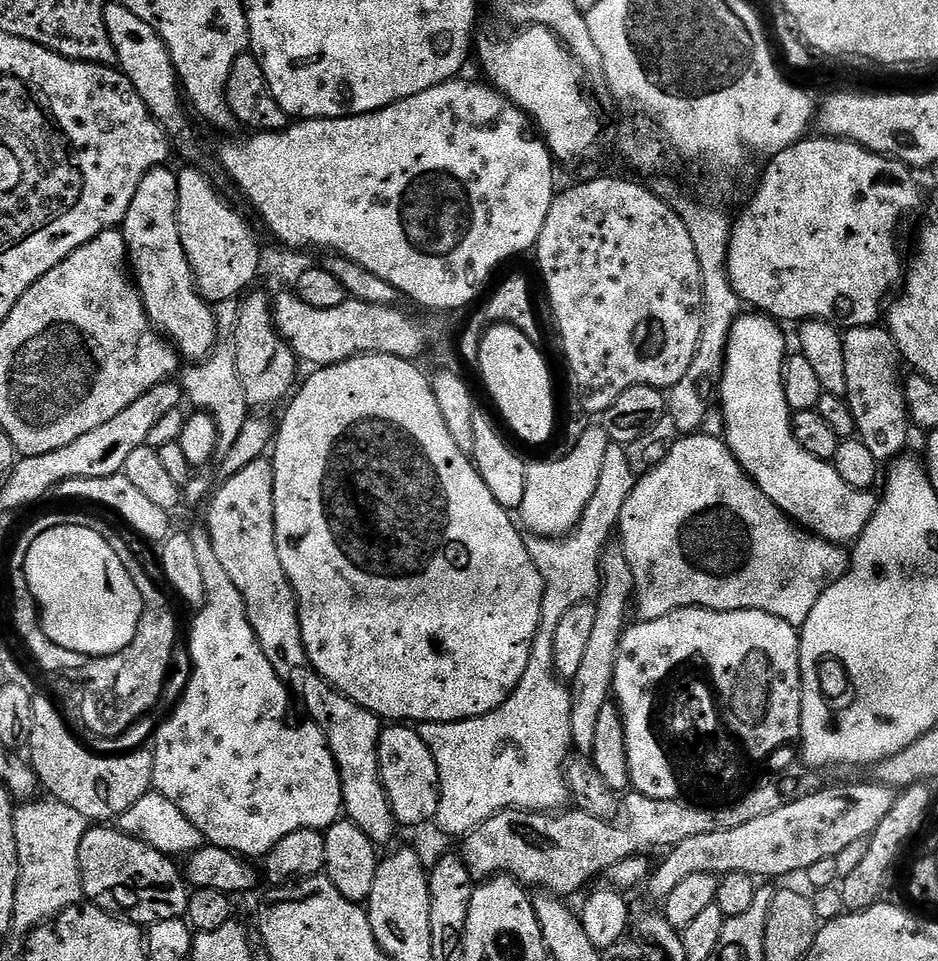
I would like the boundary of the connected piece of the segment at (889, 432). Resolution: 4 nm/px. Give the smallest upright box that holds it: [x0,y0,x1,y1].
[843,326,912,461]

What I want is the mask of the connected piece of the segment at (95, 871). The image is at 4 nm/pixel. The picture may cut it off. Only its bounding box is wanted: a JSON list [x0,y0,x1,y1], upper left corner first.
[78,827,190,926]

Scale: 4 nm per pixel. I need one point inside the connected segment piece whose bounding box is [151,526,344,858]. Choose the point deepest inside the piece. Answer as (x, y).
(228, 757)

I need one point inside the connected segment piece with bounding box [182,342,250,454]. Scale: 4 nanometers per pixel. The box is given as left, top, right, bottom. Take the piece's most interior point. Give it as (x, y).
(212, 386)

